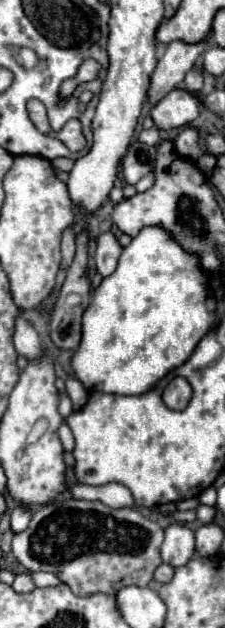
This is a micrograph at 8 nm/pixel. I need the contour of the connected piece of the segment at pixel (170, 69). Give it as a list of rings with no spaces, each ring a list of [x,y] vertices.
[[[203,39],[195,45],[187,45],[185,41],[171,41],[167,49],[163,51],[157,69],[151,77],[151,89],[149,89],[149,101],[157,103],[165,93],[179,87],[183,83],[183,77],[189,69],[195,67],[197,59],[209,49],[209,41]]]

